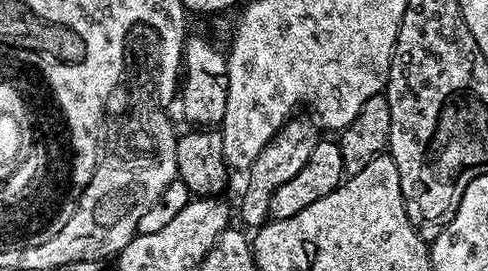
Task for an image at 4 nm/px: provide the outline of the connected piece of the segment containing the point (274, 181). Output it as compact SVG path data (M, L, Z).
M310 118L298 119L287 120L282 125L281 132L266 145L266 148L250 164L248 169L250 177L246 180L246 189L242 192L242 201L239 202L238 208L236 204L237 219L239 216L243 220L241 223L247 229L257 230L270 220L272 194L276 194L276 190L280 190L280 186L284 186L284 182L288 182L295 174L300 174L300 170L304 170L304 162L308 162L312 150L316 150L320 139L319 125Z

